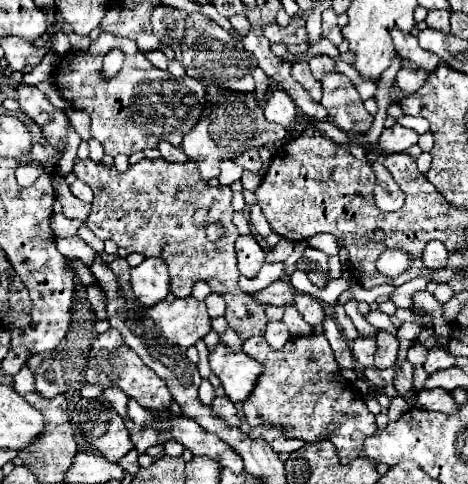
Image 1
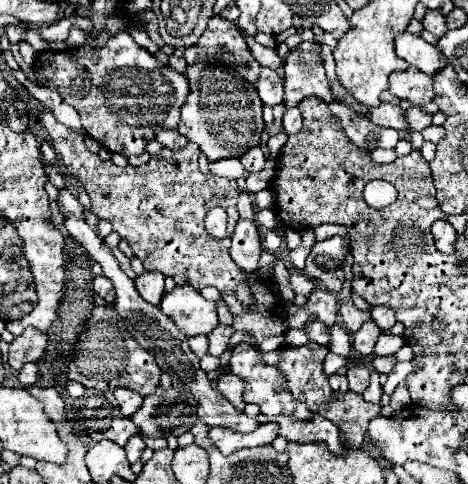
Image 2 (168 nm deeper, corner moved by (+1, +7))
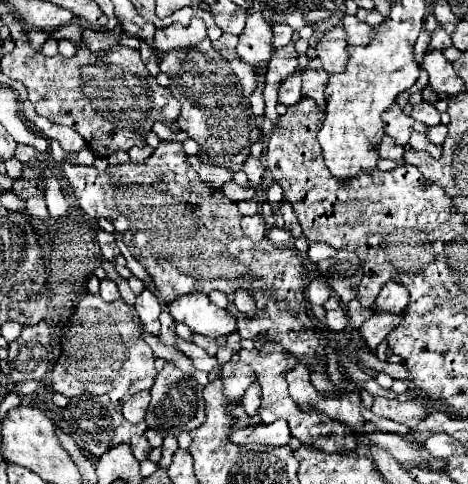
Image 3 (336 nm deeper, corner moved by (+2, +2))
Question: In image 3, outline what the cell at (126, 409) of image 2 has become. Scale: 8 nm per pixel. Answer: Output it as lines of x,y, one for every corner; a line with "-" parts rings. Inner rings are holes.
140,391
140,393
132,395
128,401
124,401
122,415
130,423
140,423
140,421
144,421
144,413
146,413
148,403
150,403
150,393
148,391

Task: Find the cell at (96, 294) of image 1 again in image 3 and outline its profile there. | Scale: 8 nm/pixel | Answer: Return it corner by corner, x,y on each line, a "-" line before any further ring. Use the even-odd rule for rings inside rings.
106,277
104,281
100,281
100,297
102,297
104,301
118,301
118,299
120,299
118,287
114,285
112,279

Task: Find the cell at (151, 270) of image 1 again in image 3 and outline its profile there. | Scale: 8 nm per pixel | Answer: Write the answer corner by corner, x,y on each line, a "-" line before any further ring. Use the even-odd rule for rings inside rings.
144,289
138,297
136,297
136,311
138,311
138,317
144,325
144,329
152,335
158,335
158,329
160,329
160,321
158,321
158,315
162,311
162,305
158,301
158,297
150,291
150,289

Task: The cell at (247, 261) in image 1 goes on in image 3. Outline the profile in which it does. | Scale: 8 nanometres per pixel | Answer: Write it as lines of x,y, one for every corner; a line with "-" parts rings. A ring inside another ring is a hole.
262,215
242,217
240,225
242,225
244,237
248,237
248,239
252,239
252,241
262,241
262,239
266,237
266,223
264,223

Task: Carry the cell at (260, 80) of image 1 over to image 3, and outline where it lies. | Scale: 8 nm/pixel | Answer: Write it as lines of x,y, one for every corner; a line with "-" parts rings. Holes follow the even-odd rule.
290,75
288,79
284,79
278,87
278,101
282,105
294,105
298,103
298,99
302,99
302,93
300,93
300,75

